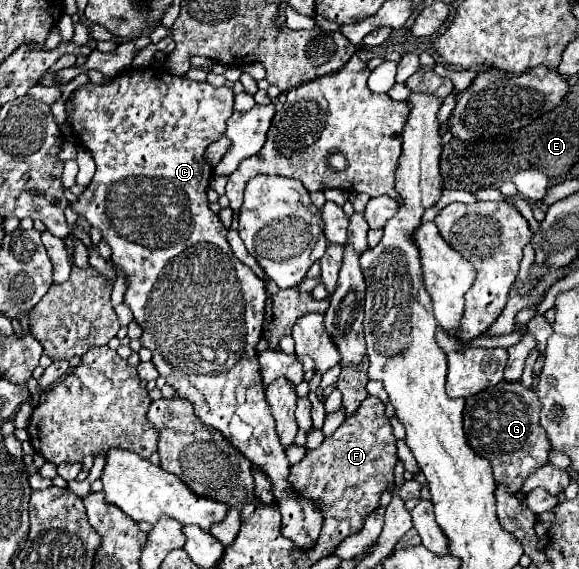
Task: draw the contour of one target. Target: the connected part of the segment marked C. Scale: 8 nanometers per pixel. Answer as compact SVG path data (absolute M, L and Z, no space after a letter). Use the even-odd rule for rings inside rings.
M146 68L146 70L134 70L134 72L124 72L122 76L116 76L112 80L108 80L106 84L94 84L94 82L86 82L84 86L76 88L70 98L66 100L66 112L68 112L68 120L72 126L74 136L80 140L80 144L90 150L94 162L96 162L96 174L92 178L92 182L84 188L84 192L78 196L76 202L70 204L70 208L86 218L92 228L98 228L102 232L102 240L110 246L112 250L112 262L116 266L120 266L120 270L124 270L126 280L128 280L128 288L124 292L124 304L132 310L134 320L140 324L142 328L142 346L146 346L152 352L152 362L156 364L160 376L166 378L166 382L176 390L176 394L180 398L186 398L192 402L196 416L210 428L218 430L224 434L224 438L236 448L240 450L254 468L262 470L270 484L272 484L272 494L276 498L278 510L282 514L282 536L292 540L300 550L310 550L320 534L322 528L322 514L320 510L314 506L314 502L306 500L304 496L300 496L292 484L288 482L288 474L290 474L290 464L286 460L286 452L280 446L280 440L274 432L274 420L272 414L268 412L268 404L264 398L264 386L260 380L260 370L256 364L256 344L262 338L262 320L264 320L264 300L266 300L266 290L264 290L264 280L260 280L248 266L244 266L232 252L228 240L226 240L226 228L222 226L220 218L208 208L208 198L206 198L206 188L208 188L208 180L212 178L212 166L206 162L204 158L204 150L210 142L216 142L220 136L224 136L226 132L226 120L232 116L234 112L234 92L228 86L212 86L208 82L194 82L188 80L184 76L174 76L168 70L162 68Z

